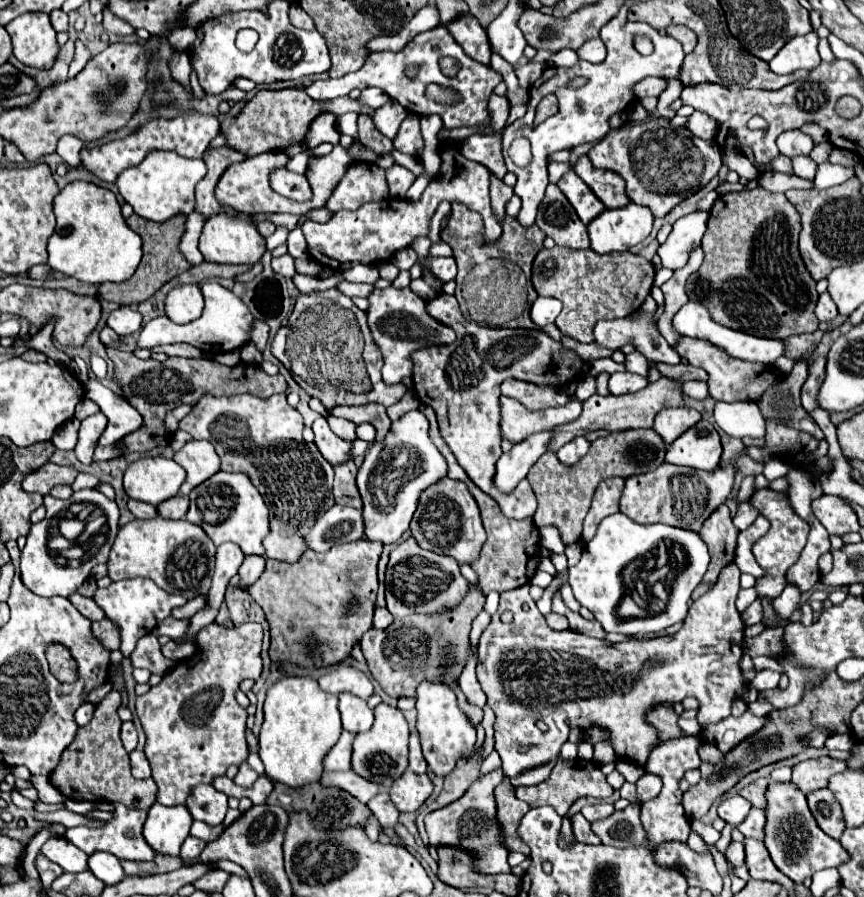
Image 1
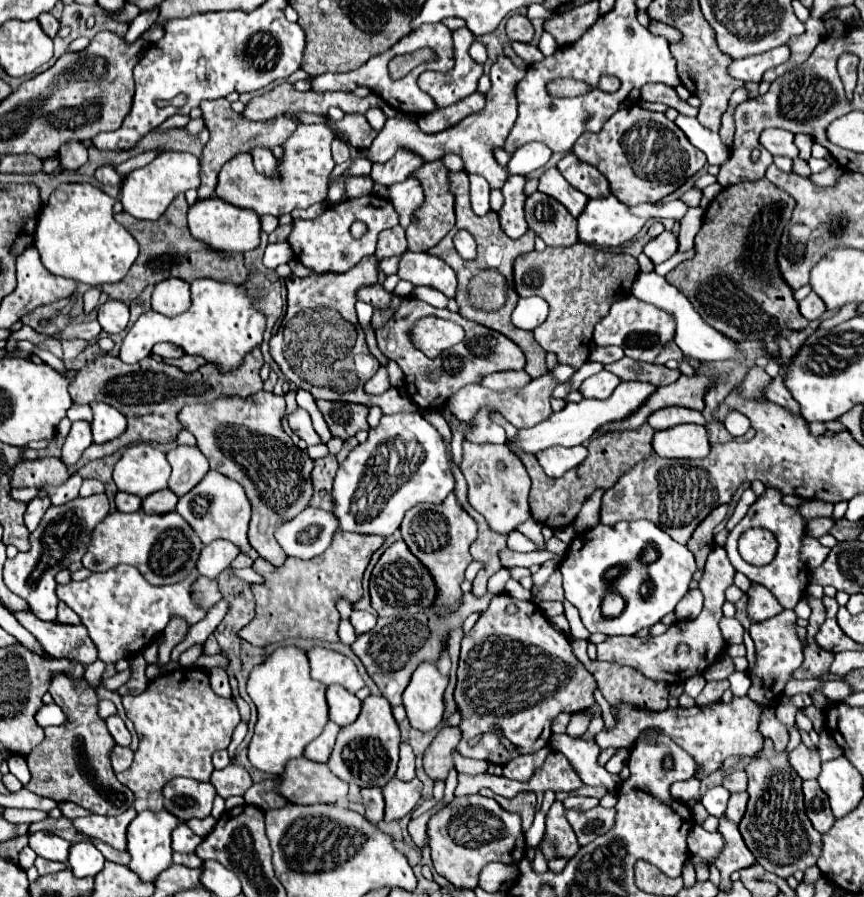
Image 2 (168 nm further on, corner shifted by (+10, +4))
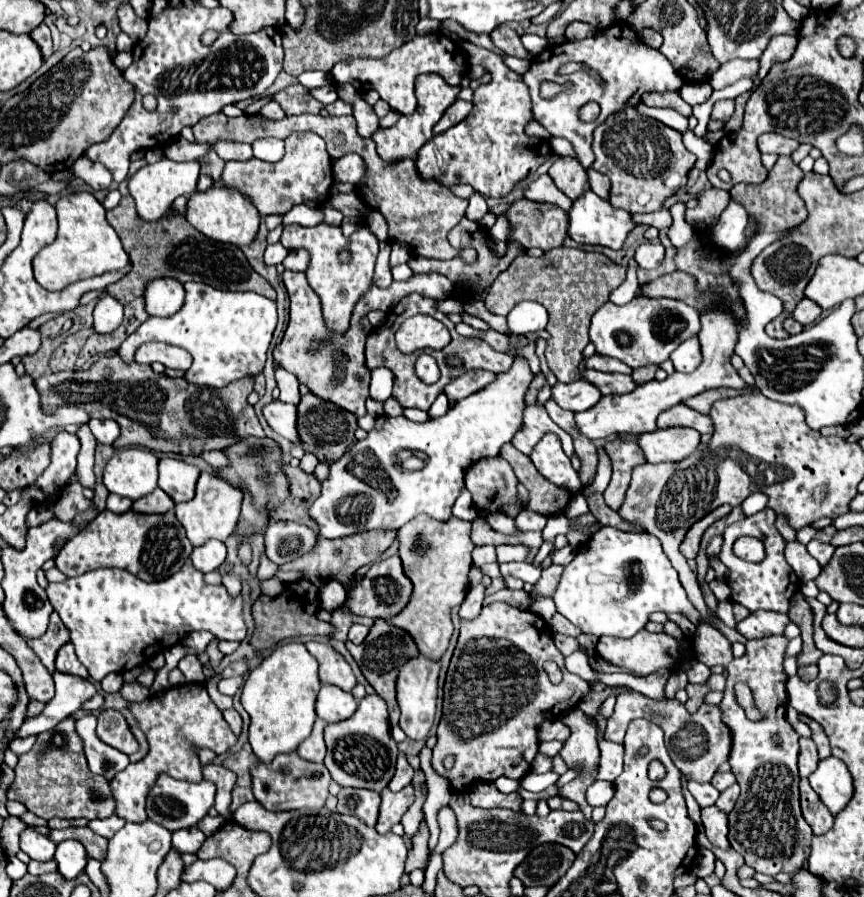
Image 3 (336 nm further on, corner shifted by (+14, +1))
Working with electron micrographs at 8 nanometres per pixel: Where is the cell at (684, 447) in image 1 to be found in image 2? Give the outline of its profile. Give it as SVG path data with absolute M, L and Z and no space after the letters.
M675 425L657 431L653 449L659 457L669 459L701 459L709 455L709 437L703 425Z

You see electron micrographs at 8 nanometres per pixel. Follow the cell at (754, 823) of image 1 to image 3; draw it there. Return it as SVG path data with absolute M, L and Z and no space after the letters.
M733 784L733 786L729 786L729 790L723 790L723 792L719 794L719 798L717 798L715 804L717 804L723 812L731 812L731 806L735 804L737 796L739 796L739 784Z

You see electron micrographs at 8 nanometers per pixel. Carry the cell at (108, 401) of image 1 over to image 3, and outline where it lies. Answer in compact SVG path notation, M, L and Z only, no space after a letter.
M91 420L89 428L101 444L113 444L119 436L119 424L115 420Z

